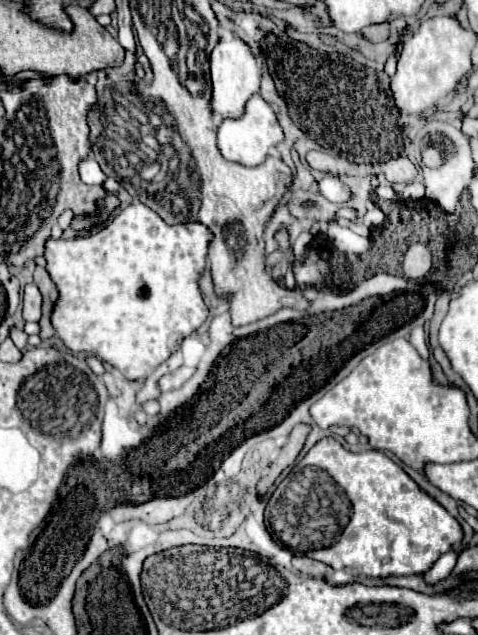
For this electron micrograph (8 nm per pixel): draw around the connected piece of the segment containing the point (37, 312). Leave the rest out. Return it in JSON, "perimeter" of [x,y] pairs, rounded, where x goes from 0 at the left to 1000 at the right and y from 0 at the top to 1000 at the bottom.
{"perimeter":[[[71,446],[50,455],[50,502],[79,506],[88,496],[88,465]]]}

